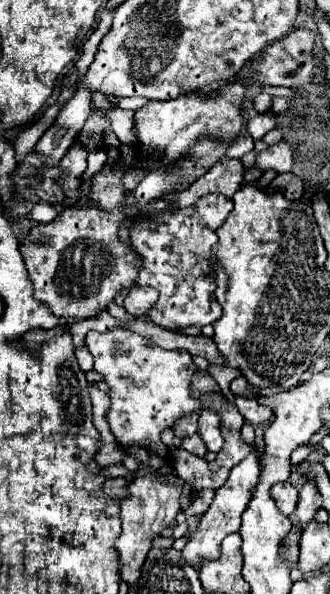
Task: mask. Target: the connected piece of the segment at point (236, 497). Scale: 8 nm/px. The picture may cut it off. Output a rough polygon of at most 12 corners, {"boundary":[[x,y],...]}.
{"boundary":[[251,450],[231,468],[203,514],[199,532],[181,550],[217,558],[223,538],[241,528],[261,480],[261,454]]}

